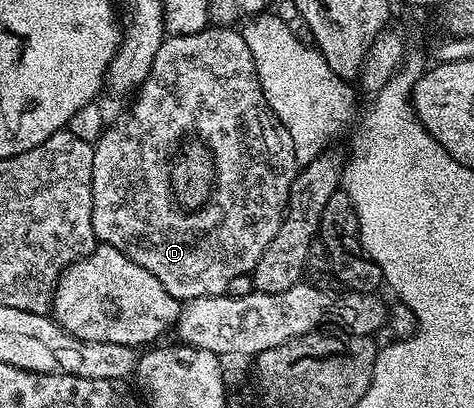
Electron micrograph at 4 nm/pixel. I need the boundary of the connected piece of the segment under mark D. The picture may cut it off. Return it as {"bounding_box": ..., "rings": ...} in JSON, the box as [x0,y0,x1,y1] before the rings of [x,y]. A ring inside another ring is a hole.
{"bounding_box":[91,26,297,302],"rings":[[[208,26],[197,34],[168,35],[161,42],[161,50],[157,50],[157,58],[153,58],[153,66],[141,85],[142,92],[145,99],[152,100],[151,109],[147,112],[149,119],[163,120],[163,128],[171,136],[177,135],[178,132],[196,132],[199,135],[196,137],[207,145],[207,149],[215,159],[215,189],[202,208],[184,210],[175,203],[169,195],[168,181],[166,179],[155,180],[155,175],[158,174],[159,167],[163,164],[163,152],[159,148],[143,148],[143,104],[135,100],[131,104],[131,113],[116,128],[104,127],[103,137],[93,145],[95,153],[93,154],[93,186],[91,189],[93,190],[93,230],[96,241],[99,244],[108,244],[121,250],[130,260],[137,262],[137,266],[145,266],[145,270],[149,270],[149,274],[153,274],[153,278],[157,278],[157,282],[161,282],[161,286],[165,286],[165,290],[169,290],[169,294],[173,294],[173,298],[177,298],[180,302],[206,296],[222,296],[226,293],[229,282],[233,282],[233,278],[254,272],[261,254],[265,254],[265,246],[273,242],[273,234],[277,234],[281,226],[283,215],[287,213],[289,194],[297,171],[297,163],[295,164],[297,141],[289,134],[287,127],[279,121],[277,114],[273,114],[261,90],[255,59],[253,54],[249,54],[249,46],[245,46],[243,33],[231,26]]]}

